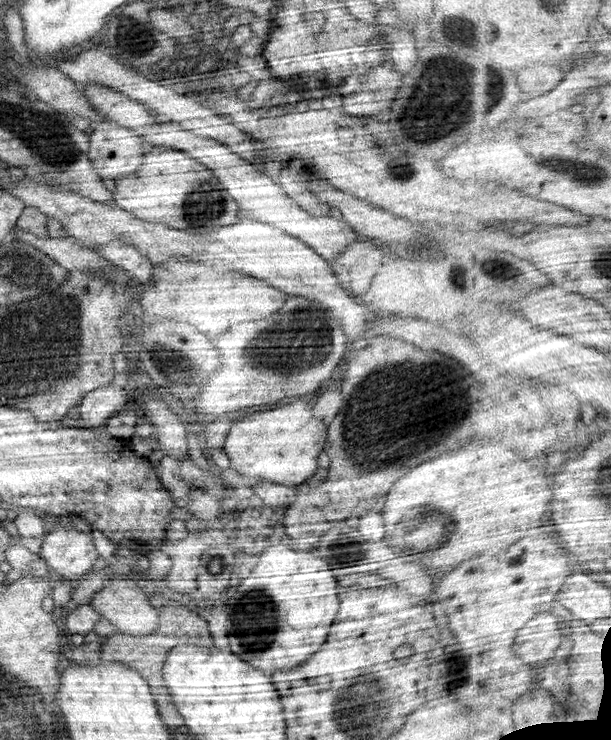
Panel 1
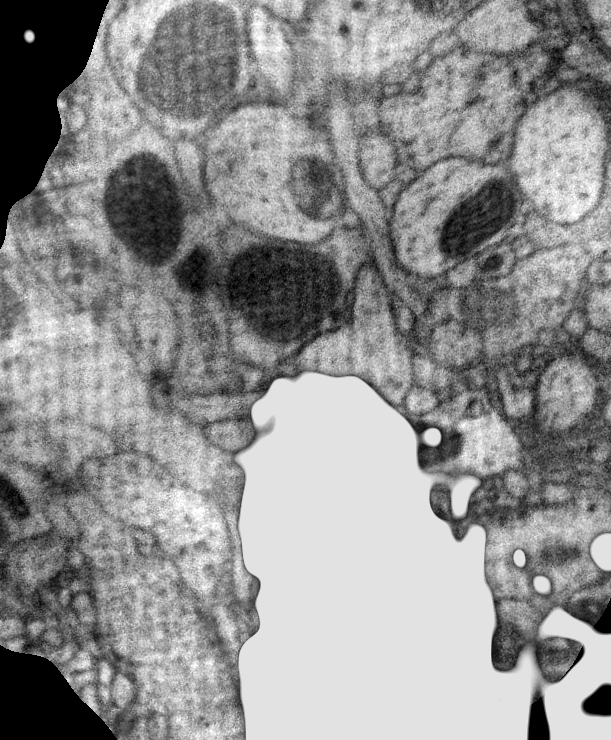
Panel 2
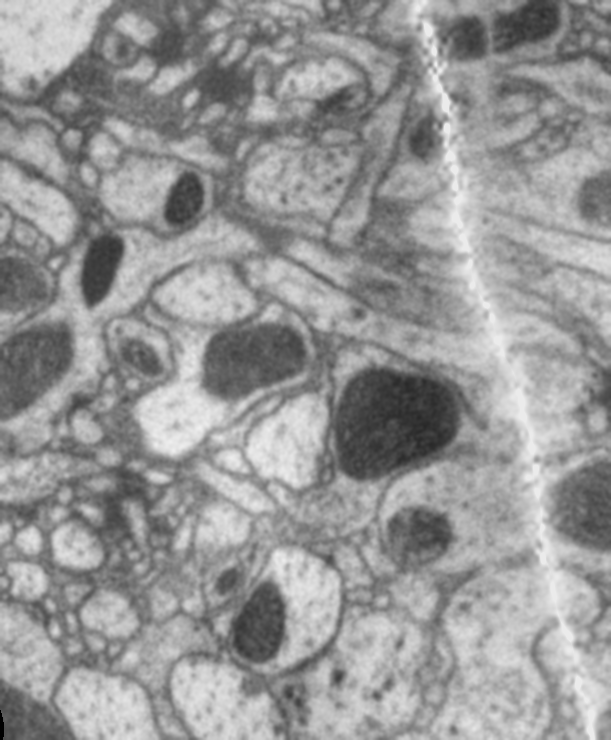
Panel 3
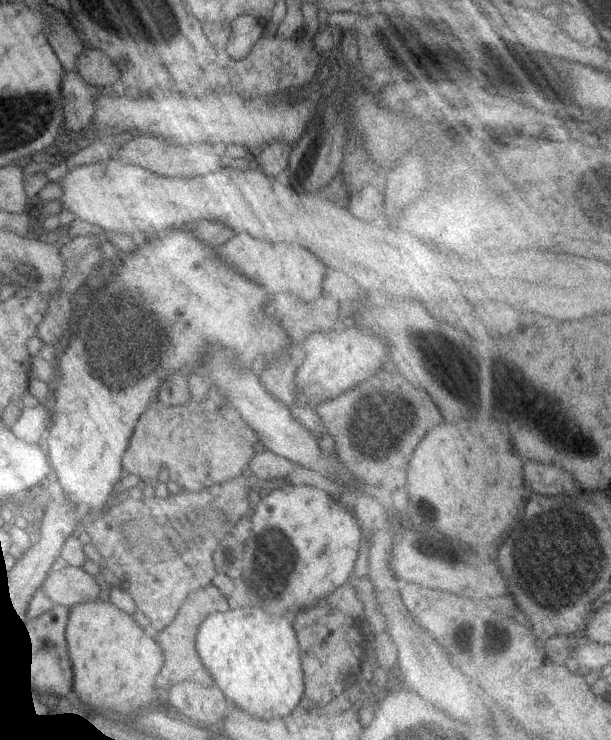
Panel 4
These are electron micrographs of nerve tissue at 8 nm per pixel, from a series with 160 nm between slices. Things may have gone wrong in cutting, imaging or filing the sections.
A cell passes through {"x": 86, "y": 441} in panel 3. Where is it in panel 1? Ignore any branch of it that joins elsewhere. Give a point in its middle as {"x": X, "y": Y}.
{"x": 104, "y": 402}

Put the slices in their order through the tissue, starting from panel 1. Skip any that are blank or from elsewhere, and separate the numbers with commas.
1, 3, 2, 4

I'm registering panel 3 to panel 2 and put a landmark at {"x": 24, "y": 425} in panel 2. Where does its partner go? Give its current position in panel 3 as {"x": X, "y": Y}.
{"x": 486, "y": 141}

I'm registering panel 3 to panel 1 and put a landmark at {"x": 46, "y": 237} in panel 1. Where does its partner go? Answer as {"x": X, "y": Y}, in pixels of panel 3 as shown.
{"x": 48, "y": 251}

